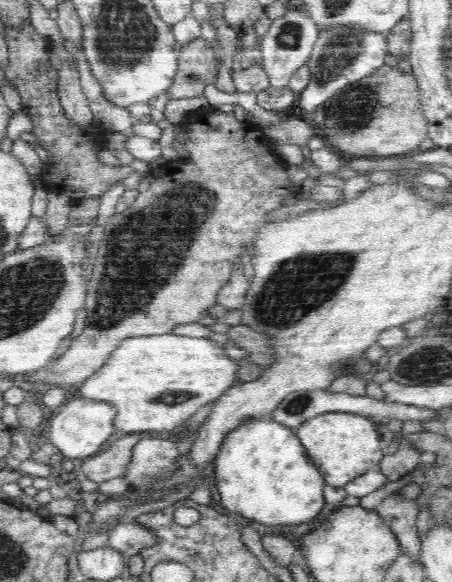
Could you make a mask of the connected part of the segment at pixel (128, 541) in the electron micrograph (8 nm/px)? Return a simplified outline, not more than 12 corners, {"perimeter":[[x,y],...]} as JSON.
{"perimeter":[[122,522],[108,535],[109,547],[125,558],[155,544],[153,533]]}

